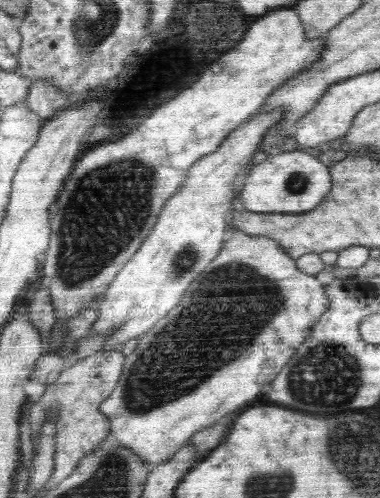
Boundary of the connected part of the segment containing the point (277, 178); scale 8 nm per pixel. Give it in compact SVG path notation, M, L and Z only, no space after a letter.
M298 148L291 152L276 152L260 164L254 165L241 181L240 188L236 191L238 207L255 213L298 214L314 210L321 206L325 198L333 190L333 178L329 172L326 158L314 157Z

